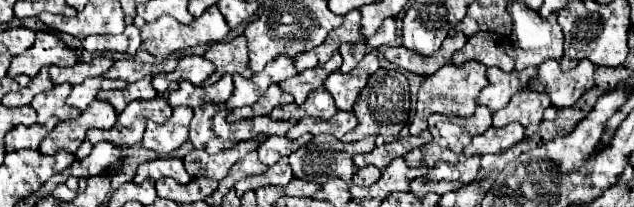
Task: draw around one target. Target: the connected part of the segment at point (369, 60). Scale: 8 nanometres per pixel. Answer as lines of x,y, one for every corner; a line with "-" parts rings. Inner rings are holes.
370,52
366,54
366,58
350,72
350,74
342,74
342,72
334,72
326,78
324,88
332,94
336,108
338,110
352,110
358,94
362,92
362,86
366,86
368,78
380,68
380,60
378,60
378,52

